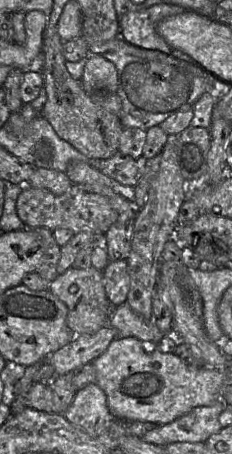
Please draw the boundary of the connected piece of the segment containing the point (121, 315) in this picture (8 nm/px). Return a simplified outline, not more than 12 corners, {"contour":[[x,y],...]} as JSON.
{"contour":[[127,302],[112,308],[109,325],[118,337],[135,337],[147,345],[164,336],[183,343],[173,330],[163,333]]}

